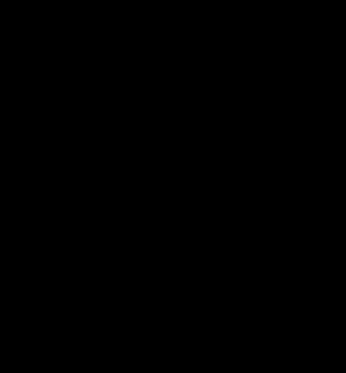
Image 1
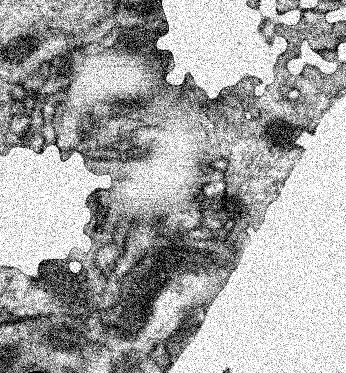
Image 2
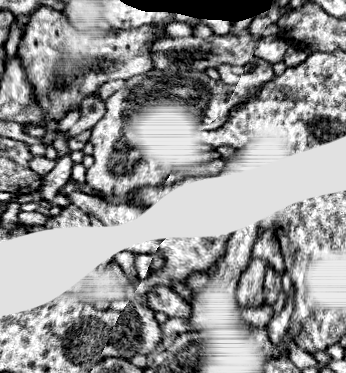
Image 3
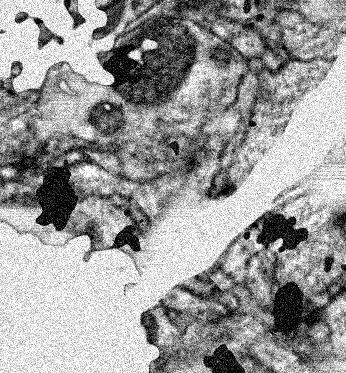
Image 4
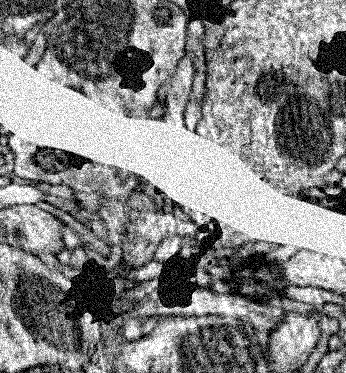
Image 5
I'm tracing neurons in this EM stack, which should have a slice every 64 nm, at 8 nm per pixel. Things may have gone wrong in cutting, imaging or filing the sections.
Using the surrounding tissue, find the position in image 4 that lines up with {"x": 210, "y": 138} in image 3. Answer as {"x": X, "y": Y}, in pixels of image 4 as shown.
{"x": 178, "y": 131}

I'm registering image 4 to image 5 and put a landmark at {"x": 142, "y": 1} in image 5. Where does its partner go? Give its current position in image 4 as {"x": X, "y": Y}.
{"x": 203, "y": 39}

